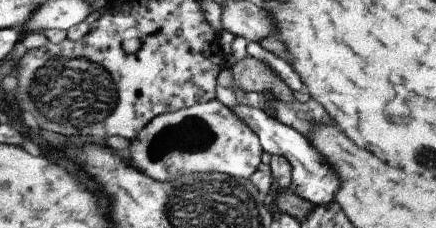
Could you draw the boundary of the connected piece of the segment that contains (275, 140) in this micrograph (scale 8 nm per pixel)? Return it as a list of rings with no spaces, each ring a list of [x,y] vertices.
[[[238,103],[232,110],[257,134],[263,151],[269,155],[277,154],[287,158],[292,167],[289,191],[311,202],[314,206],[326,206],[335,199],[341,187],[341,181],[337,179],[335,170],[329,167],[327,158],[308,140],[307,136],[277,119],[274,120],[262,109]]]

